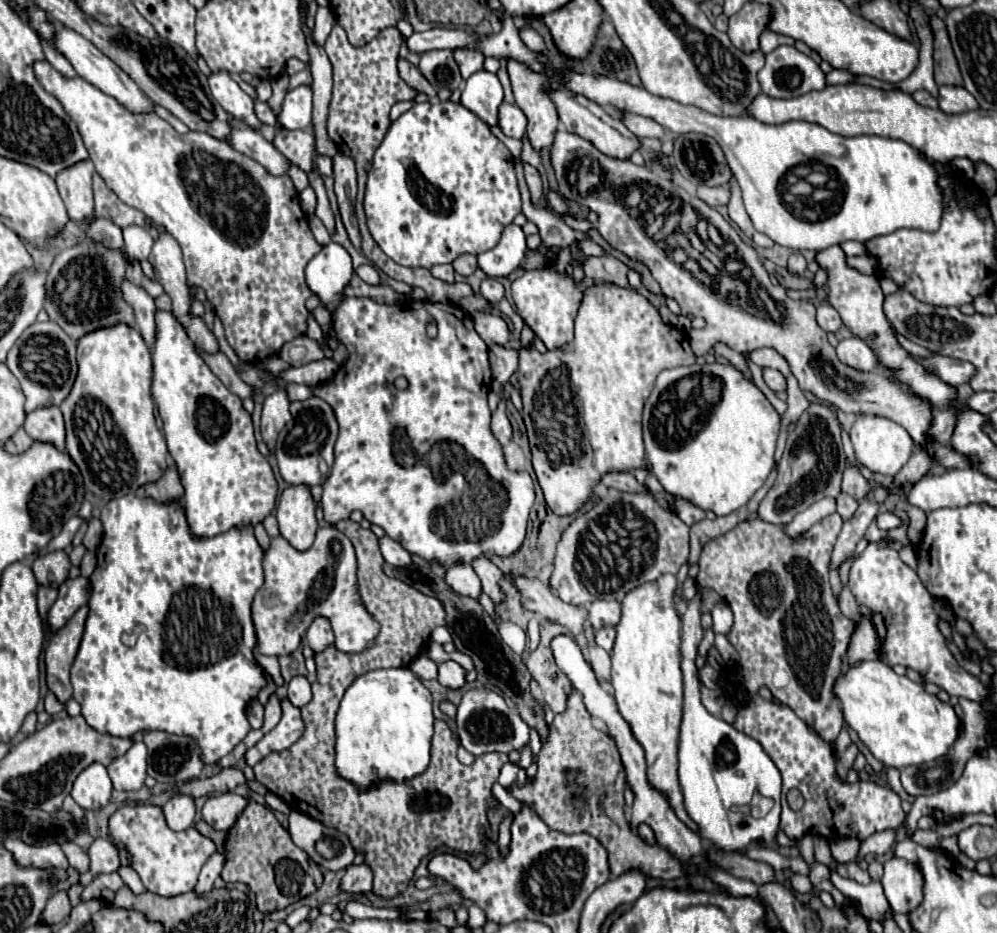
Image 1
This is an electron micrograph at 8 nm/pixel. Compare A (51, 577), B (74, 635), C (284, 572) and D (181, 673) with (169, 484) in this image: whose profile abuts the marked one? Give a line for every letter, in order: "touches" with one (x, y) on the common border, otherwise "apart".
A: apart
B: apart
C: apart
D: touches (156, 499)

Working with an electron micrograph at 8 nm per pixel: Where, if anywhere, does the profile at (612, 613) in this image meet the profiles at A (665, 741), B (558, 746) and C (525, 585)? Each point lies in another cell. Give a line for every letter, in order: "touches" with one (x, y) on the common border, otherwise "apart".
A: touches (619, 614)
B: apart
C: touches (587, 614)

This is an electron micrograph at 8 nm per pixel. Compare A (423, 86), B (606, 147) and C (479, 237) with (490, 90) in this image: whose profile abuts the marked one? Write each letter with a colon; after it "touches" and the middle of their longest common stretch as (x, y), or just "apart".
A: apart
B: apart
C: touches (474, 113)

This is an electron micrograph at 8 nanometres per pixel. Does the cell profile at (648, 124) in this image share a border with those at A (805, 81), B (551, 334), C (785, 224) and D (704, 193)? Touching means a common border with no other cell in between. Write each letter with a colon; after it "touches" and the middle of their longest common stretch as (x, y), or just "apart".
A: apart
B: apart
C: touches (650, 118)
D: apart

